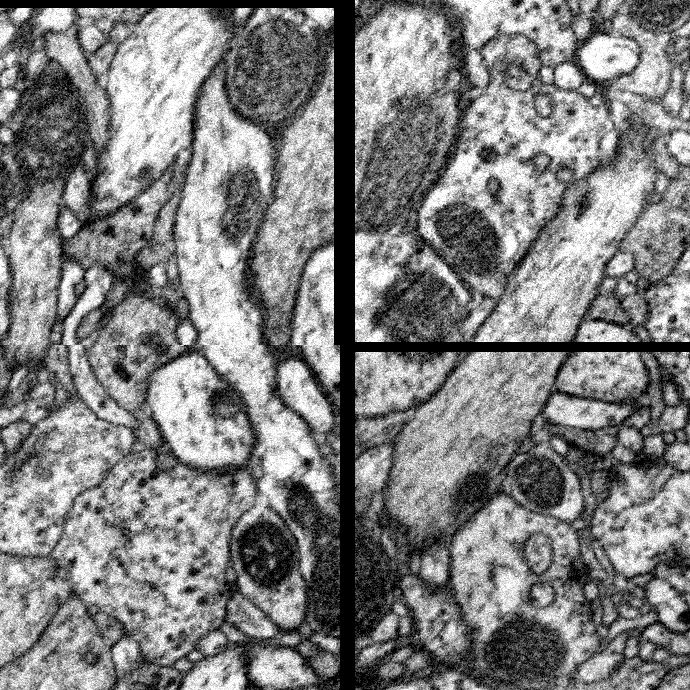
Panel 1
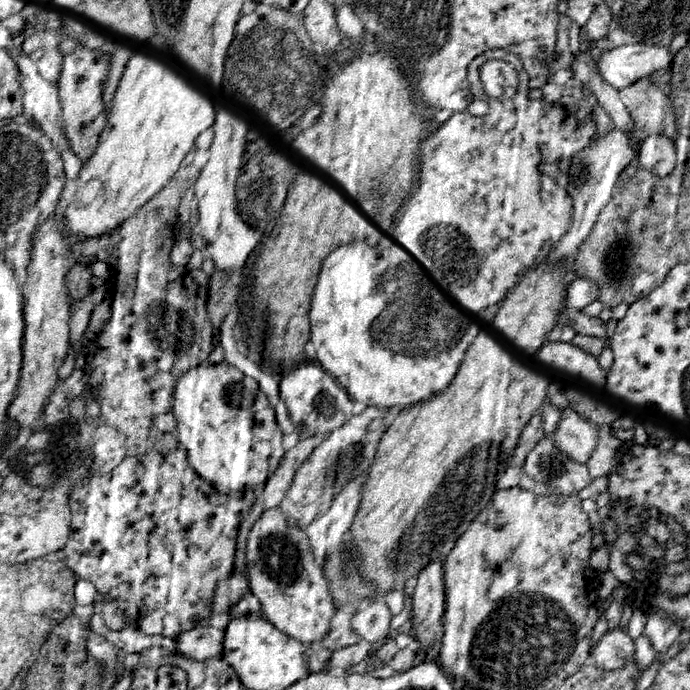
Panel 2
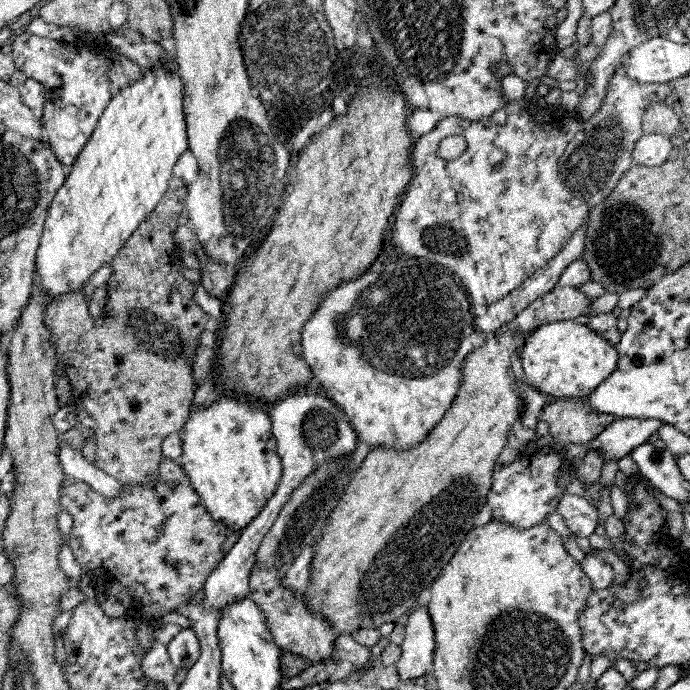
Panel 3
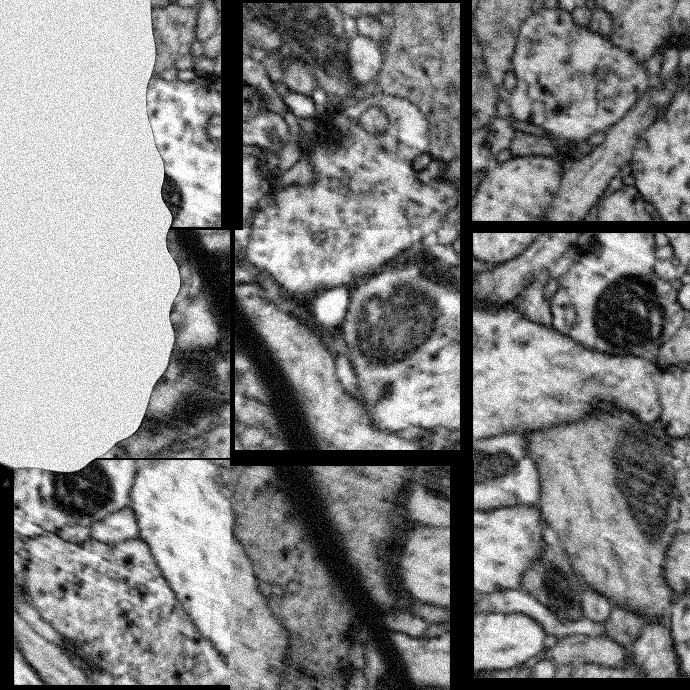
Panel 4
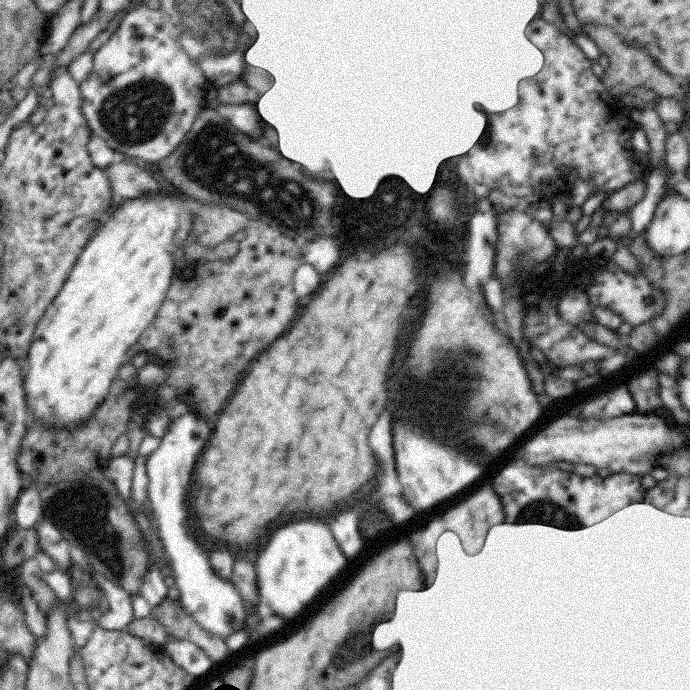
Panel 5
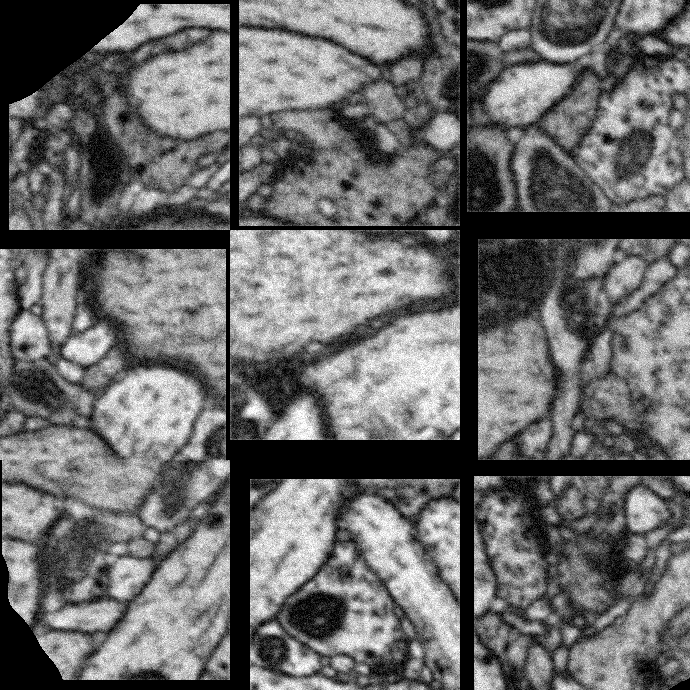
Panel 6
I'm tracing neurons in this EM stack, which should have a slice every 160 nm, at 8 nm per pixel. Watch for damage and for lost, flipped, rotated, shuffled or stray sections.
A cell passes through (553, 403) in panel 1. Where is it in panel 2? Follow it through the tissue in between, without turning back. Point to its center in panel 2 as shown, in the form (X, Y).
(687, 365)

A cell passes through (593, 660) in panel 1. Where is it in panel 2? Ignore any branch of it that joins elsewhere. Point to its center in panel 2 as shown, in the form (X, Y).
(615, 650)

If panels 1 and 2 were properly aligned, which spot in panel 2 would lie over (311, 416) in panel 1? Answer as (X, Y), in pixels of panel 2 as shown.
(325, 405)

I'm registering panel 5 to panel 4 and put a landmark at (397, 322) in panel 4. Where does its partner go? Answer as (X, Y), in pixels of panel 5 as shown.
(457, 376)

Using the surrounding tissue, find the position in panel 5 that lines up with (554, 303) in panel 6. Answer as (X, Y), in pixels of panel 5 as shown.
(429, 212)

